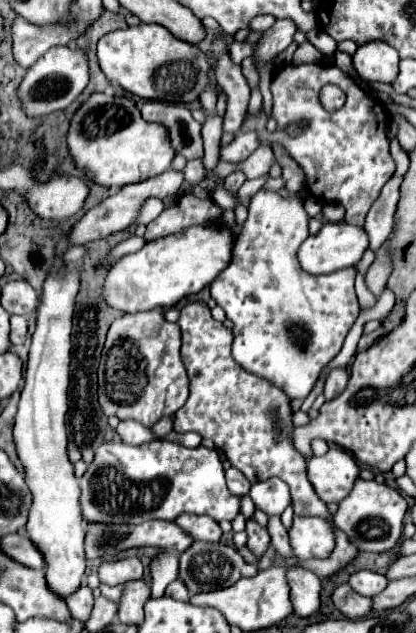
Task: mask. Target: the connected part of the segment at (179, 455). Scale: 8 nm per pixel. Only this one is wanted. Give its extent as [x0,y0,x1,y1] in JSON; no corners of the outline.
[79,439,241,523]

